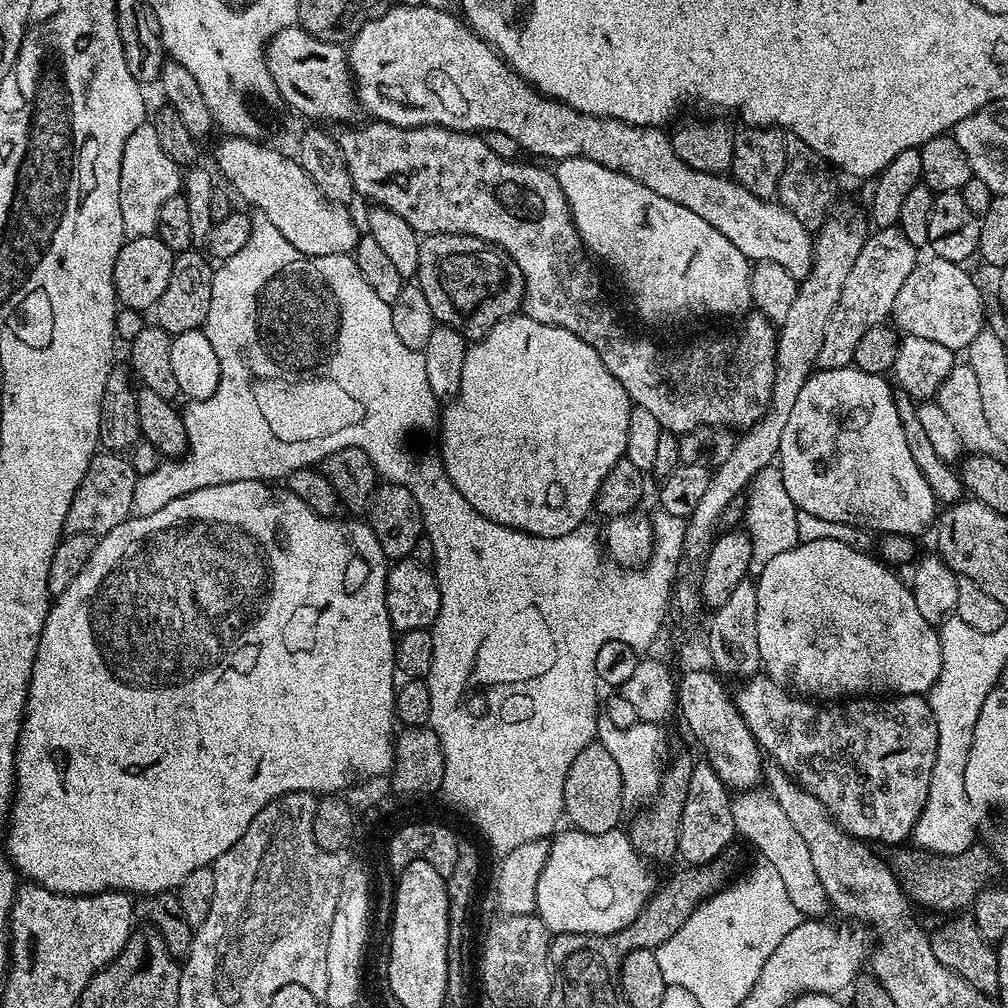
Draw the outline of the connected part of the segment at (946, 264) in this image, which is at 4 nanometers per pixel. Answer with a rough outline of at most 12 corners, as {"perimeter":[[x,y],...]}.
{"perimeter":[[921,259],[890,317],[904,336],[967,349],[985,327],[964,264]]}

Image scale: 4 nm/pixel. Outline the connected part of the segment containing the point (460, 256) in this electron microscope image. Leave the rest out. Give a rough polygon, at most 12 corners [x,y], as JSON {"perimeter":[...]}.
{"perimeter":[[477,236],[420,241],[415,279],[468,342],[517,315],[524,275]]}

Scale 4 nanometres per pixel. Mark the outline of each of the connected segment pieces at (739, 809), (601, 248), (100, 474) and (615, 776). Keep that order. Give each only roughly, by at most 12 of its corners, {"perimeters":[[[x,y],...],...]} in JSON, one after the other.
{"perimeters":[[[762,788],[733,797],[737,835],[774,866],[801,917],[828,895],[794,822]],[[585,156],[554,171],[580,241],[646,319],[732,316],[749,260]],[[97,451],[65,533],[99,538],[133,515],[127,455]],[[599,742],[574,758],[564,816],[606,834],[626,809],[622,770]]]}

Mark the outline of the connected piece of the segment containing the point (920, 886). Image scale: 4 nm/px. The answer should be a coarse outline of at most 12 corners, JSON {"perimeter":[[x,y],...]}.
{"perimeter":[[901,847],[890,867],[913,905],[956,914],[996,872],[990,849]]}

